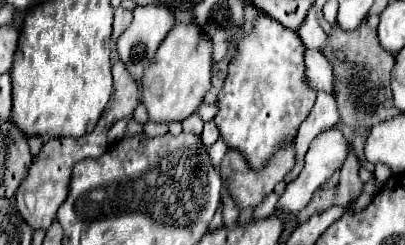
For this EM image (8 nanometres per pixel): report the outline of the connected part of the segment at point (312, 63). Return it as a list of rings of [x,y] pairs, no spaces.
[[[308,50],[306,52],[306,74],[310,74],[310,84],[316,90],[326,90],[332,92],[332,64],[320,50]]]

